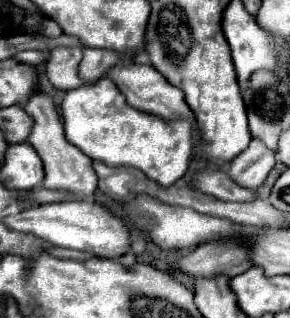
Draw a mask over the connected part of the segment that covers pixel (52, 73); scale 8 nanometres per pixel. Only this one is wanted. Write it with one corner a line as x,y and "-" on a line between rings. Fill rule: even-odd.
54,48
46,62
46,76
50,84
64,92
80,88
84,84
92,84
80,78
78,74
80,60
82,60
82,48

